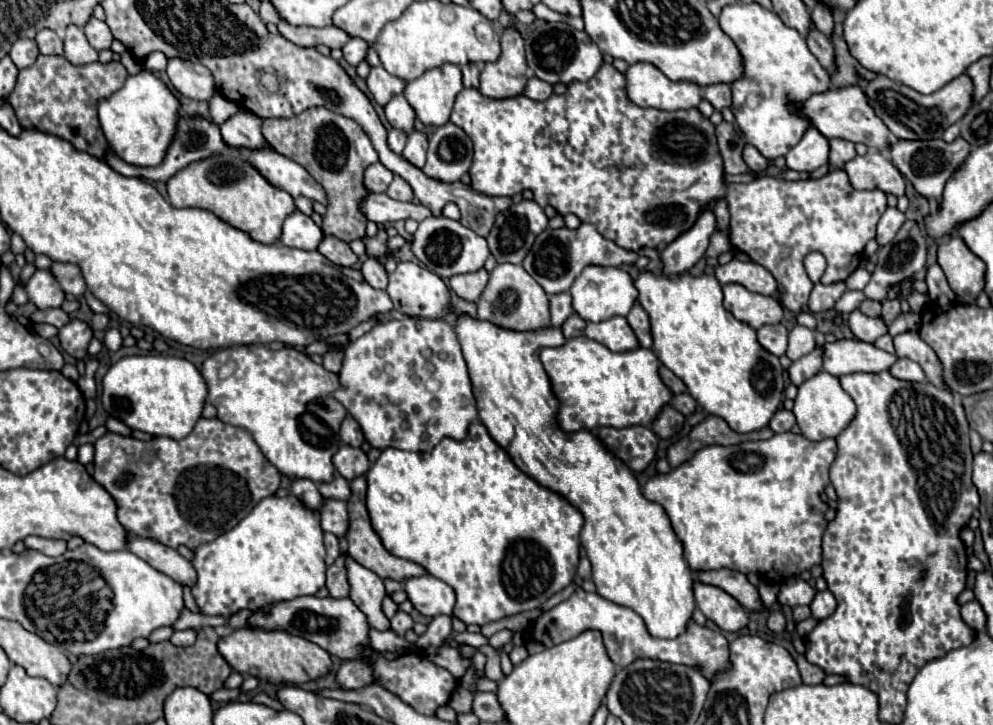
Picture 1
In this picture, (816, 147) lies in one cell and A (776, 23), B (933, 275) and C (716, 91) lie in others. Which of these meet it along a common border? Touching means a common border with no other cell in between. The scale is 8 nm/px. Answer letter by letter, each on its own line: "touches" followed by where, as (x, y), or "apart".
A: touches (798, 142)
B: apart
C: apart

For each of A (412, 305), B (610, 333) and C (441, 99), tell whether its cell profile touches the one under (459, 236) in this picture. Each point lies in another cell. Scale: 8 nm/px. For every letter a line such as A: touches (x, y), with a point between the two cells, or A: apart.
A: touches (433, 272)
B: apart
C: apart

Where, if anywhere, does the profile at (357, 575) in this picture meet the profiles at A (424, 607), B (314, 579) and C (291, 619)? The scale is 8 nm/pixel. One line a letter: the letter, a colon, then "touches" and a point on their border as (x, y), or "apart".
A: apart
B: apart
C: touches (361, 610)

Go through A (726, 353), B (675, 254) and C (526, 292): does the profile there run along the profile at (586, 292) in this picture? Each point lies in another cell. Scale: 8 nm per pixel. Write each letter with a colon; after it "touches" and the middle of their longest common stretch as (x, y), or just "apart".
A: touches (636, 289)
B: apart
C: apart

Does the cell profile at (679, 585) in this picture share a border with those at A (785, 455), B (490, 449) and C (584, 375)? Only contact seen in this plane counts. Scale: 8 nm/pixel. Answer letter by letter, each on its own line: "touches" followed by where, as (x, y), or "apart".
A: touches (671, 526)
B: touches (537, 481)
C: touches (553, 391)

